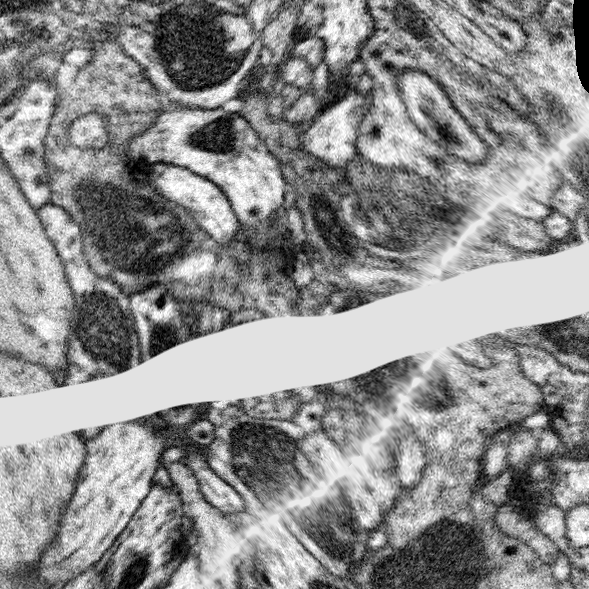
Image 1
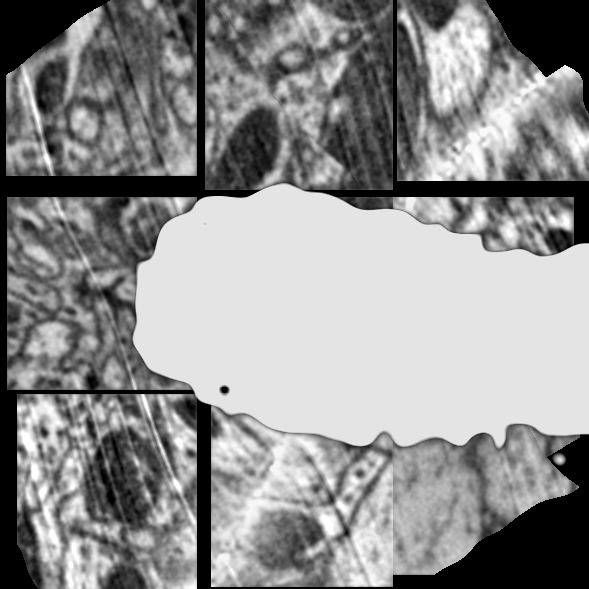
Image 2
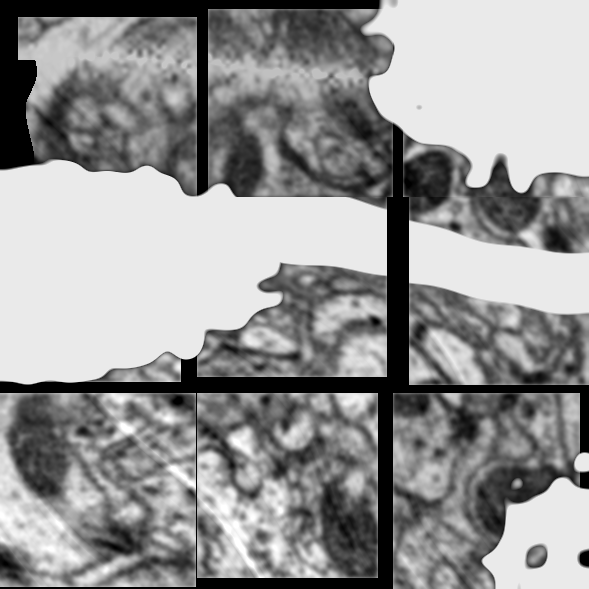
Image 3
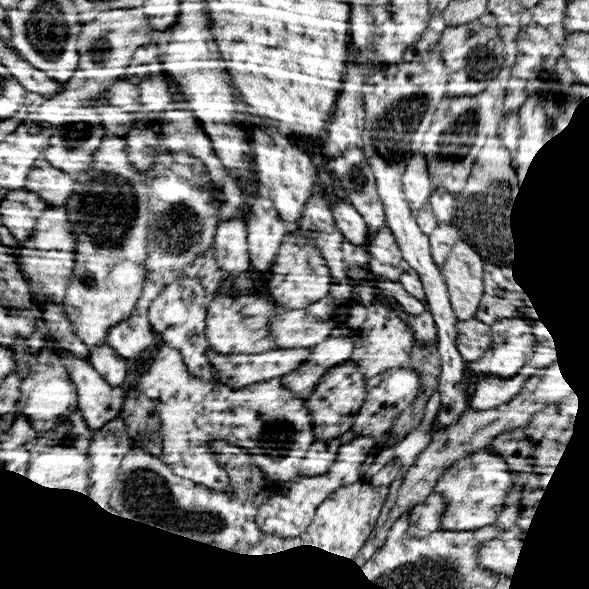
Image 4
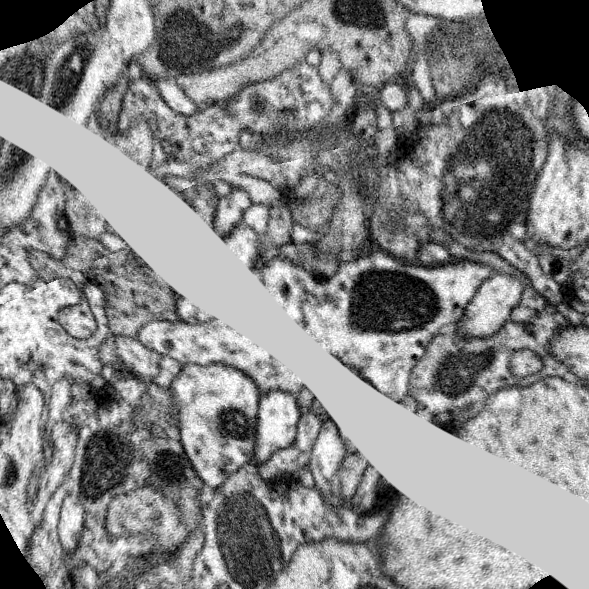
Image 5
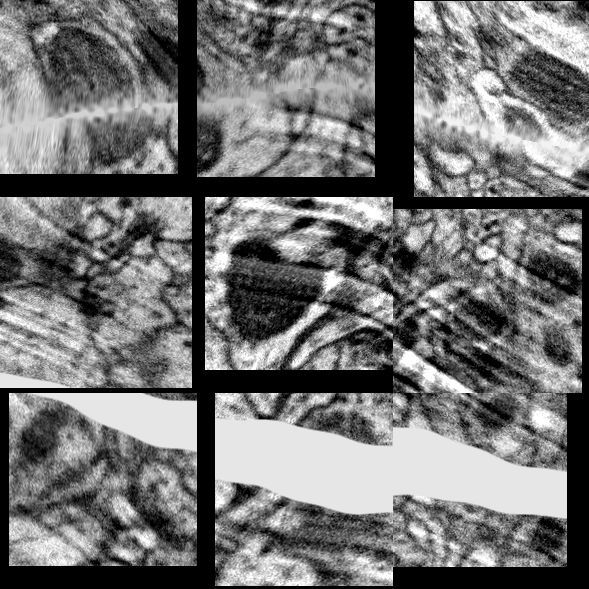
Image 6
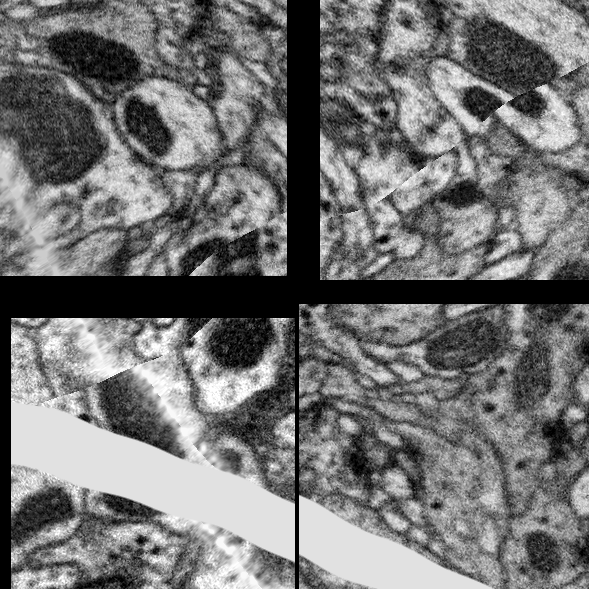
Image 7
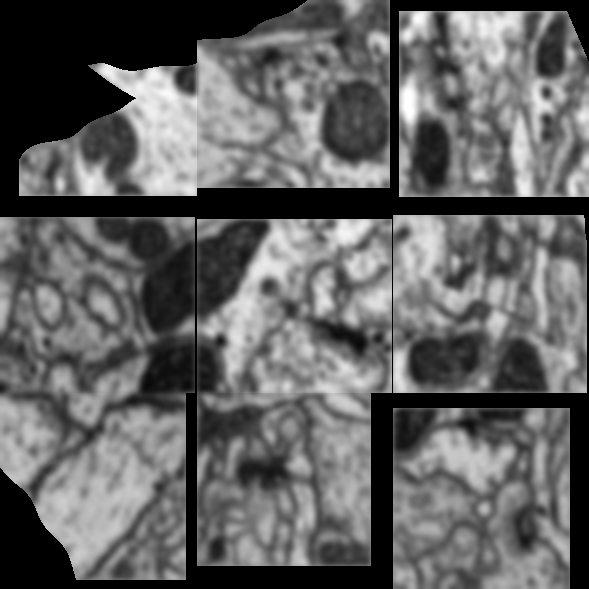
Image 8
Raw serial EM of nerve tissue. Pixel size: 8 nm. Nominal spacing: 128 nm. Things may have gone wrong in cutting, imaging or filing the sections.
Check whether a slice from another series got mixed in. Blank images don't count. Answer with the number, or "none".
4

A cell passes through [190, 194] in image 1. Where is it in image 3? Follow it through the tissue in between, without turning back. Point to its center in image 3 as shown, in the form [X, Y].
[454, 355]

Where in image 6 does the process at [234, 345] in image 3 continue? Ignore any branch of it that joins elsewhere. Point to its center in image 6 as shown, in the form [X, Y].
[364, 172]

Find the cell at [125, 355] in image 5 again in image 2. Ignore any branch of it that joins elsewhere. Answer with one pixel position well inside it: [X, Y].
[112, 373]

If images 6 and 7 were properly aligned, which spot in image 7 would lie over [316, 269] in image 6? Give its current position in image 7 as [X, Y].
[266, 329]

